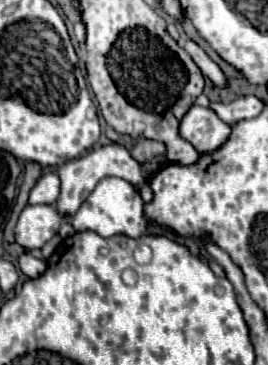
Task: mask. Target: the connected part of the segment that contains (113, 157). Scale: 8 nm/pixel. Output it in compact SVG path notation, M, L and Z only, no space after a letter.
M116 143L100 147L100 149L94 149L88 155L84 155L82 159L68 161L68 165L62 165L58 169L58 175L62 179L62 191L60 191L60 197L54 203L54 207L60 213L60 217L74 217L76 211L80 209L80 205L90 195L90 191L96 187L96 183L100 179L104 179L104 177L122 177L122 179L130 181L136 187L142 187L142 183L144 183L144 177L142 177L142 171L140 171L140 163L130 157L130 151L126 147L116 145Z

